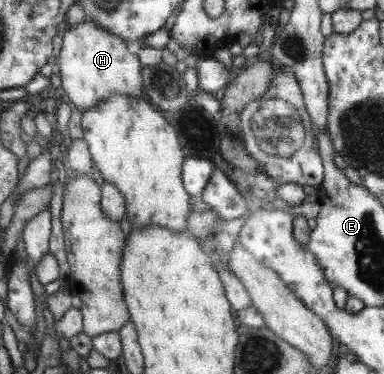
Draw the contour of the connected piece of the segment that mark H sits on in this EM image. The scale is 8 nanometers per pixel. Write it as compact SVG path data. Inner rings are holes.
M87 18L75 27L69 26L66 29L58 65L65 100L81 111L95 109L106 102L112 93L124 93L133 97L144 96L142 63L138 61L138 57L126 49L124 39Z

